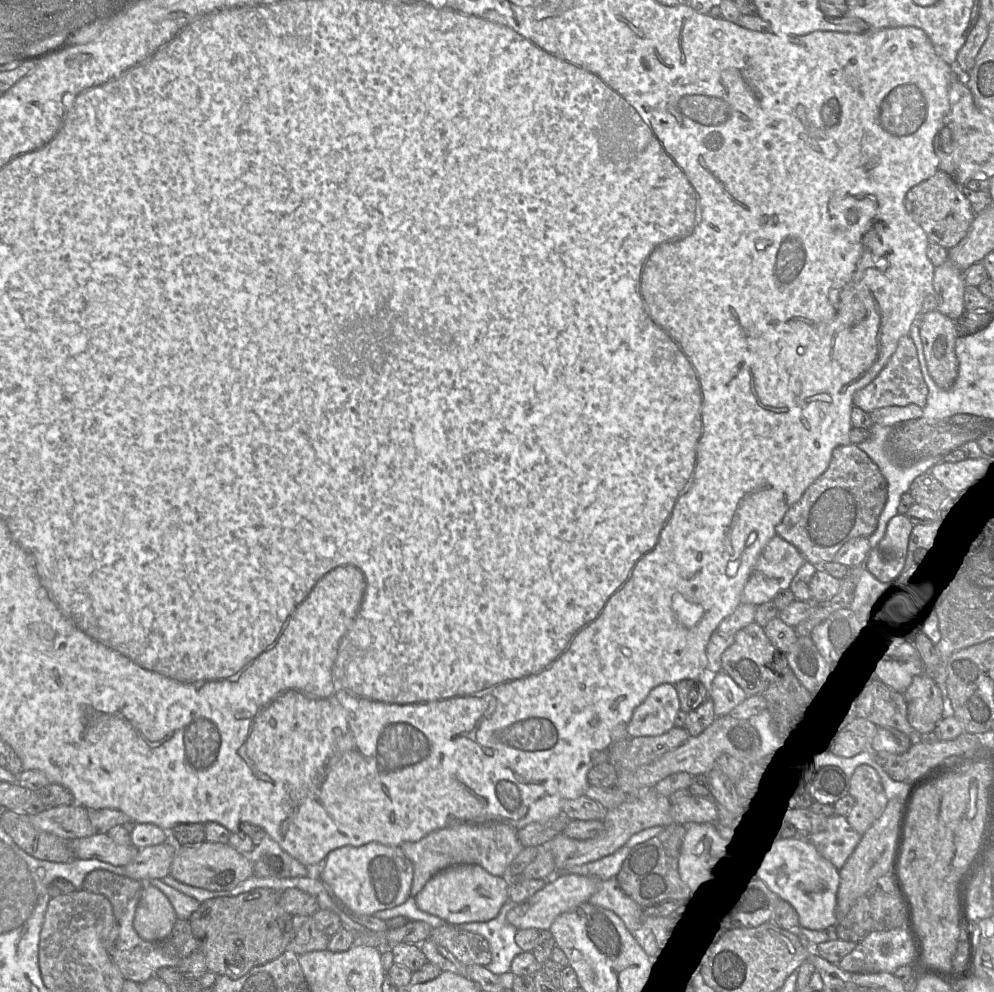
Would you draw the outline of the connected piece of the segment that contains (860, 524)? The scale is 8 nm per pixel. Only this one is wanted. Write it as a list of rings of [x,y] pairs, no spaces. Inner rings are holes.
[[[857,445],[834,449],[828,468],[804,491],[776,526],[776,534],[794,545],[816,566],[834,560],[838,550],[856,537],[870,537],[888,499],[888,482],[879,467]]]

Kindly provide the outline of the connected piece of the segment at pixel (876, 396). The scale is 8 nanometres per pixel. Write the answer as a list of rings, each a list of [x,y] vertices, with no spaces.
[[[909,335],[899,339],[897,348],[887,364],[865,387],[853,397],[853,404],[867,413],[887,406],[907,406],[916,404],[922,409],[926,406],[928,387],[923,379],[916,346]]]

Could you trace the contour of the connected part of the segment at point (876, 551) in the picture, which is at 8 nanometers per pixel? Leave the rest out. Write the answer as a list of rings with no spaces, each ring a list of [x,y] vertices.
[[[905,514],[892,517],[884,537],[869,551],[864,563],[867,570],[881,579],[895,579],[907,560],[913,524]]]

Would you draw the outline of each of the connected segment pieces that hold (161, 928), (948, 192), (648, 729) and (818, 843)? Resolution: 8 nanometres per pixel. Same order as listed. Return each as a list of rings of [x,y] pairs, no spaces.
[[[144,883],[144,890],[135,910],[133,927],[147,941],[167,937],[177,920],[166,895],[155,886]]]
[[[940,169],[906,193],[905,208],[925,231],[929,242],[946,249],[955,246],[966,236],[976,215],[962,192],[962,186]]]
[[[674,684],[654,687],[646,699],[635,708],[627,727],[630,738],[658,736],[675,726],[680,700]]]
[[[833,815],[827,819],[823,830],[804,837],[840,870],[861,841],[862,835],[853,829],[846,816]]]

